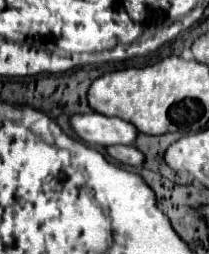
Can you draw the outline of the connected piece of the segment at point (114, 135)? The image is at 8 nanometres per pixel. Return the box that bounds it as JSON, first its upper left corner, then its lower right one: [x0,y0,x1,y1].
[70,113,138,147]

